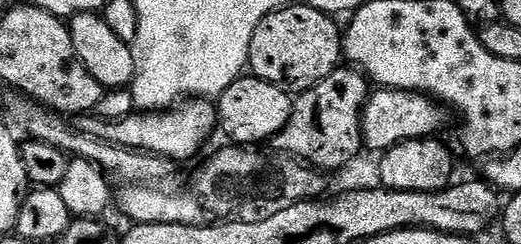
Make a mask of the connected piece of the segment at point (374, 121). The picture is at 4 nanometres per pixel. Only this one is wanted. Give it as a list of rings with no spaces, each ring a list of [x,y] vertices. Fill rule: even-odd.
[[[376,88],[363,106],[361,128],[363,143],[368,150],[380,155],[402,141],[421,141],[431,139],[447,119],[443,115],[444,106],[425,93],[405,93],[399,89]]]

